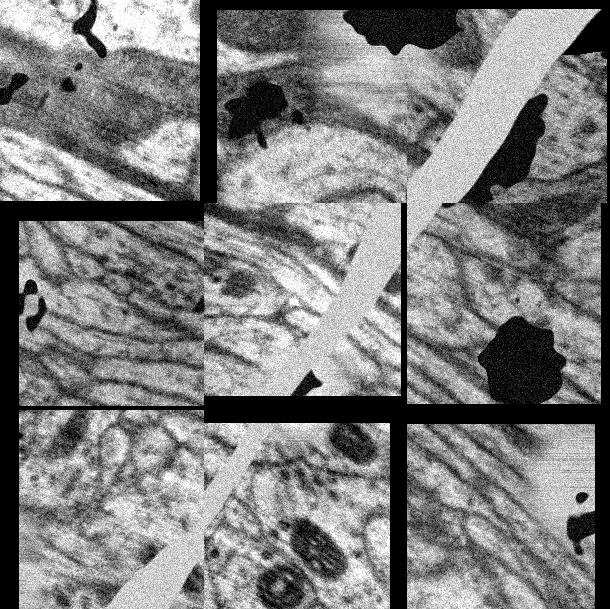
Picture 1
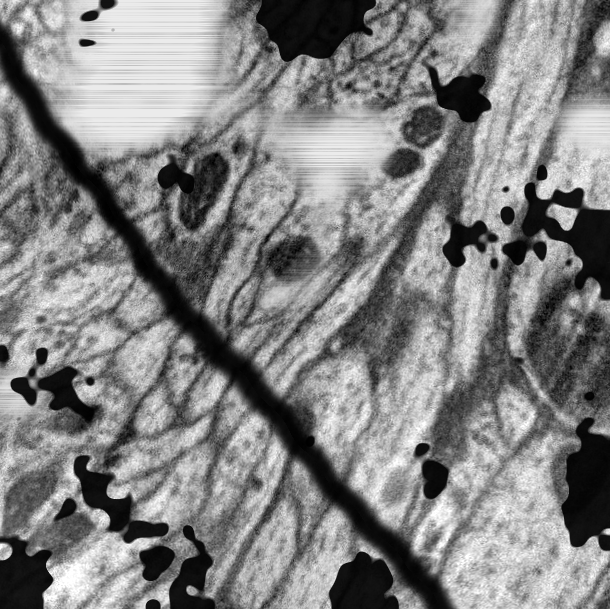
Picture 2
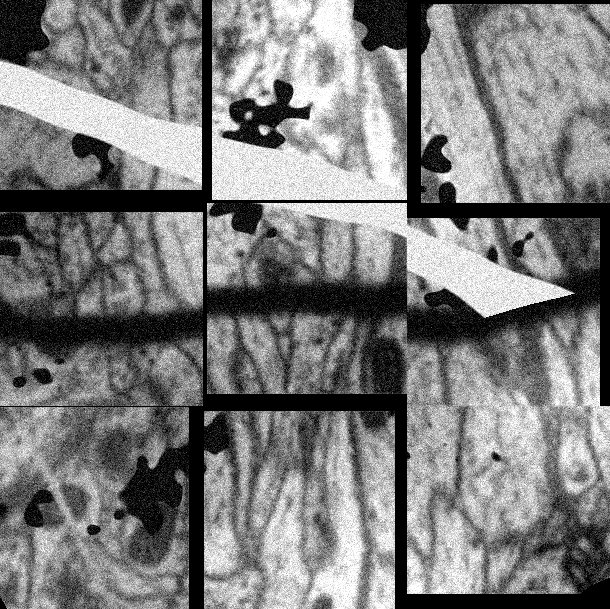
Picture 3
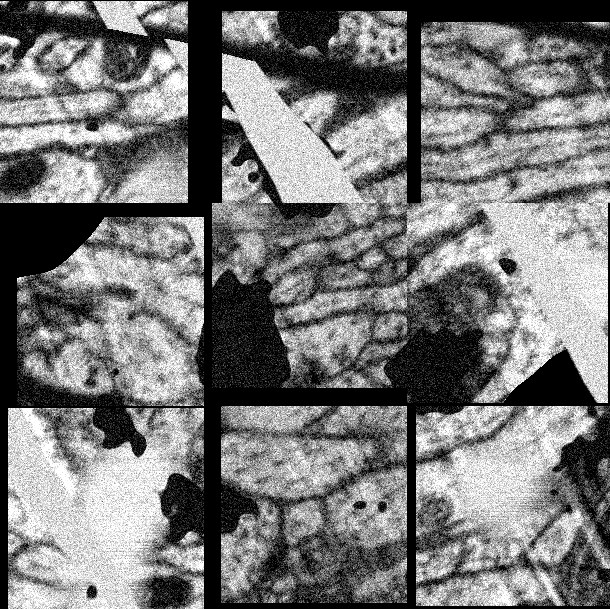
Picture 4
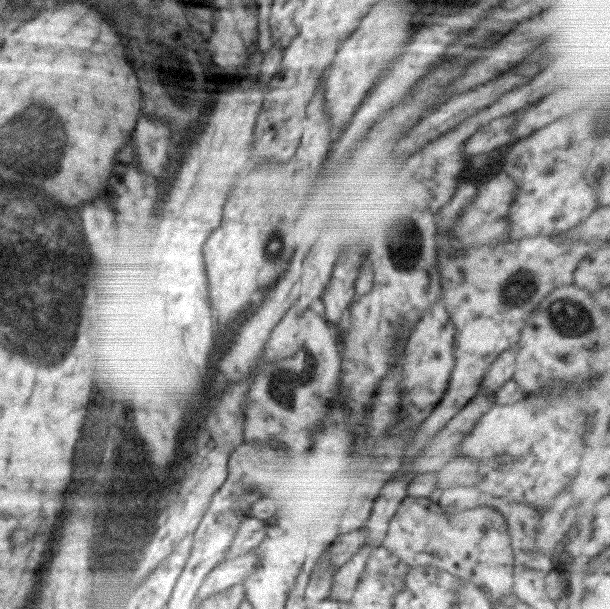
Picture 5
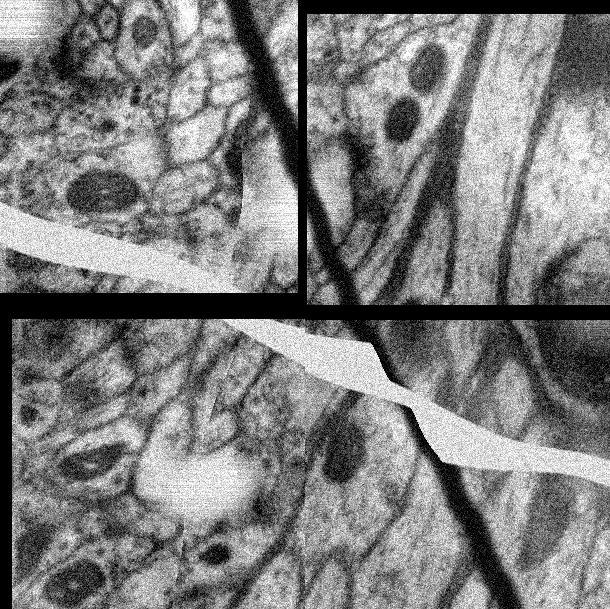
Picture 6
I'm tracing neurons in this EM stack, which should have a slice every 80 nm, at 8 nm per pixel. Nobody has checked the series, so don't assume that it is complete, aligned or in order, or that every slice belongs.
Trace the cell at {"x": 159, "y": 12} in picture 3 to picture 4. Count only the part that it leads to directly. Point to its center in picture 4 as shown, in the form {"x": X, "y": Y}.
{"x": 386, "y": 329}

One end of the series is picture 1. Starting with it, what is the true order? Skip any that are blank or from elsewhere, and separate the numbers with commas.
1, 5, 4, 2, 6, 3

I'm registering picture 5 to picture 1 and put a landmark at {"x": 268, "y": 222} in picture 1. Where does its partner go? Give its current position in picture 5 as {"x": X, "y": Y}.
{"x": 224, "y": 351}

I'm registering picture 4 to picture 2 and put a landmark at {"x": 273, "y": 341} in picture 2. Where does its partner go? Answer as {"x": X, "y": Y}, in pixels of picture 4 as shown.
{"x": 62, "y": 106}

